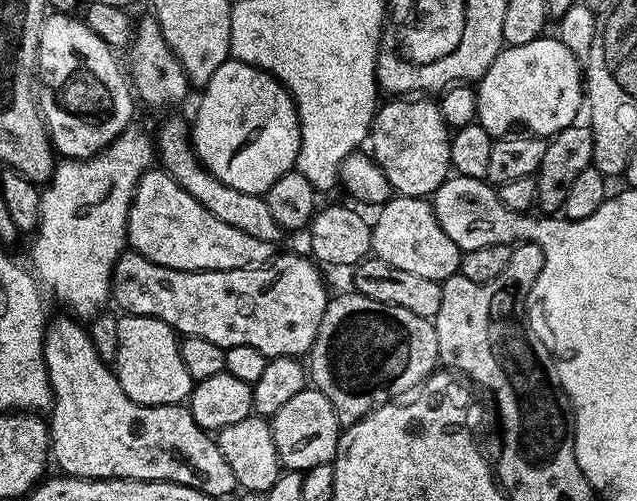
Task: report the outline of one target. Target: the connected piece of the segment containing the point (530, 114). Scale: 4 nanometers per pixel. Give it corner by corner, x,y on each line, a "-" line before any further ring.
540,38
534,40
533,42
525,42
525,46
513,46
512,48
504,47
498,58
489,66
489,70
477,84
477,110
479,111
477,117
477,123
485,129
485,131
491,135
492,138
502,138
512,131
511,128
514,124
524,124
526,131
528,133
534,134
536,136
542,136
544,138
550,138
555,135
556,132
565,130
571,124
576,123
580,119
579,108
584,107
585,104
585,76
581,71
581,61
574,56
574,54
569,50
569,46
565,46
558,38

